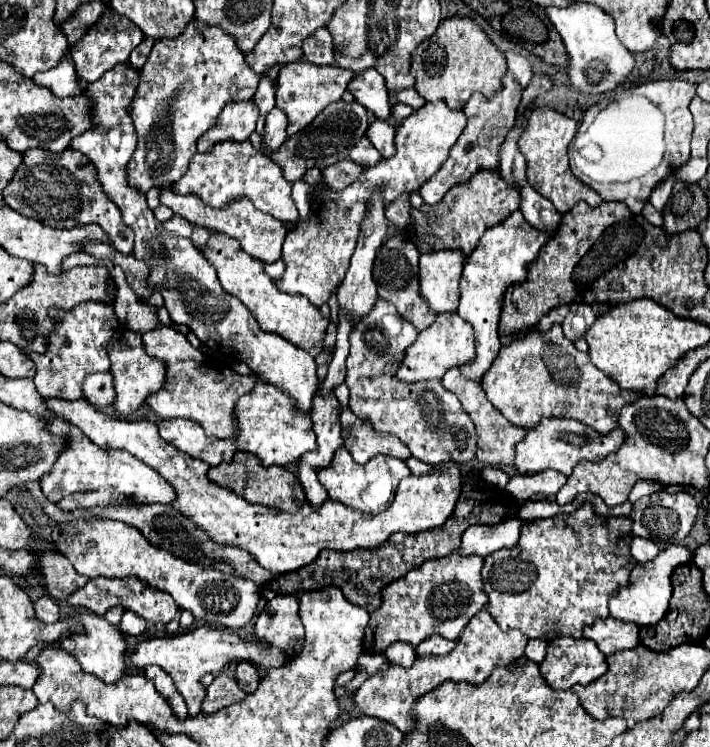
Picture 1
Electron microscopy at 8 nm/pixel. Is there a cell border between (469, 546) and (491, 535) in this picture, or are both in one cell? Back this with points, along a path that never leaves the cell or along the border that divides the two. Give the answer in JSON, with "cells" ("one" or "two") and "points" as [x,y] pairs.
{"cells":"one","points":[[481,543]]}

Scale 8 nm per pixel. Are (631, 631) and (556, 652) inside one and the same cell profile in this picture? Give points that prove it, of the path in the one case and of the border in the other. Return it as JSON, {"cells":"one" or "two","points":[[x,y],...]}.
{"cells":"two","points":[[583,637],[593,640],[596,643],[596,646],[600,649],[600,652],[602,652],[602,654],[605,654],[607,657]]}

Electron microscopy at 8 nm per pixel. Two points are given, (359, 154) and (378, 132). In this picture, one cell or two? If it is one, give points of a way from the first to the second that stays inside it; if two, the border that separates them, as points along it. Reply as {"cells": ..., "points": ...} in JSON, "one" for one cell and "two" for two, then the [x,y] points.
{"cells":"two","points":[[366,135],[368,137],[368,140],[374,145],[374,148],[378,150],[379,155],[382,155],[383,159]]}

